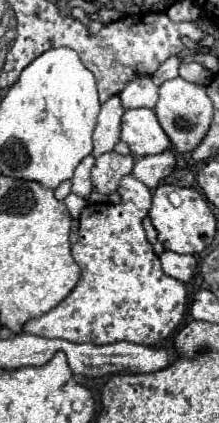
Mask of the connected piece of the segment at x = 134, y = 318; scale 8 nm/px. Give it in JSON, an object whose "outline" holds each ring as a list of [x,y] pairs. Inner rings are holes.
{"outline":[[[125,175],[119,183],[117,193],[121,195],[121,203],[97,203],[87,205],[79,219],[79,241],[71,247],[73,259],[81,267],[81,279],[75,289],[65,297],[55,309],[39,319],[27,321],[23,333],[49,337],[49,339],[67,339],[71,343],[115,343],[129,341],[141,345],[155,346],[155,343],[169,337],[175,327],[181,323],[185,313],[185,285],[173,277],[167,277],[161,271],[159,257],[153,253],[151,243],[147,241],[143,219],[151,207],[151,189],[143,185],[133,175]]]}

